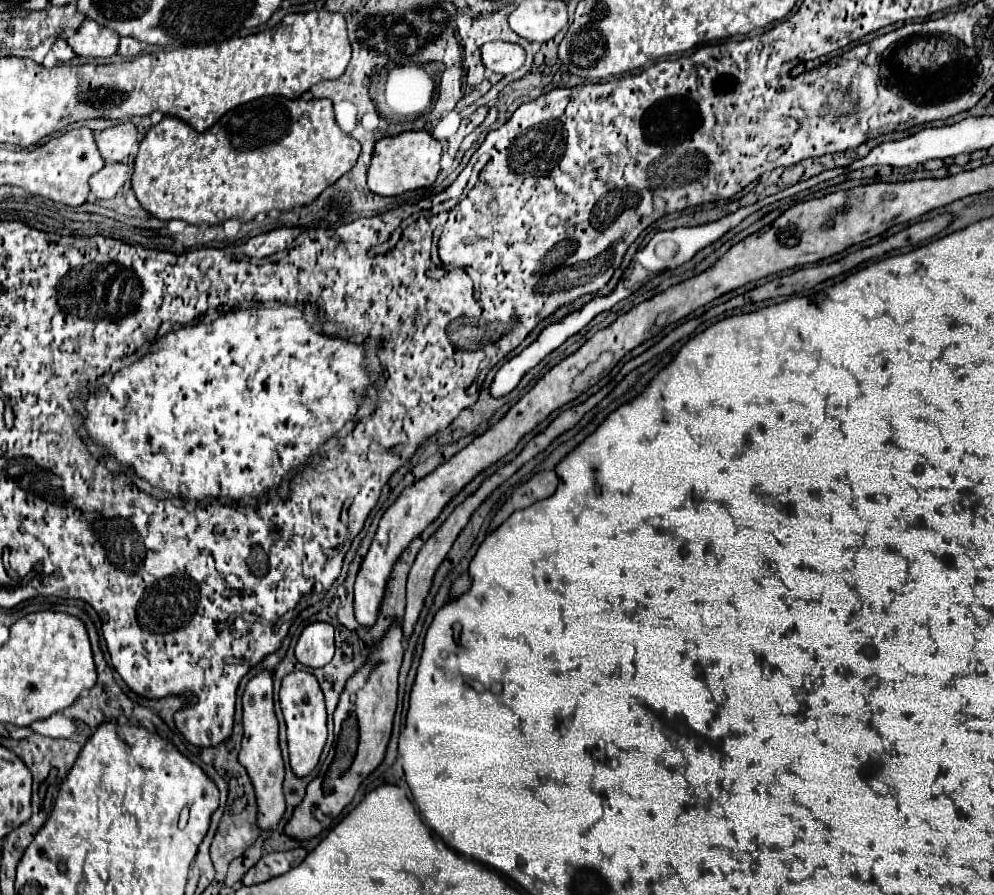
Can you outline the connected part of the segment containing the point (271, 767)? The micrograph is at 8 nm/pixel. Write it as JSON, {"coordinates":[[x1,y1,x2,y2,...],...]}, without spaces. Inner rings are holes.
{"coordinates":[[260,672,246,684,246,692,242,696,244,702,244,738,238,762,246,768,258,804,256,824,260,830,272,830,280,822,284,814,284,796,282,796,282,780,284,780,284,762,278,748,278,720,274,714,272,702,272,674]]}

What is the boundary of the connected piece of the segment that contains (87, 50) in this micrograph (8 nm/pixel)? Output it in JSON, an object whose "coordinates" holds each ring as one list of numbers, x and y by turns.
{"coordinates":[[86,18,74,36,68,38,68,44,78,56,84,58,108,58,118,50,118,32,98,22]]}

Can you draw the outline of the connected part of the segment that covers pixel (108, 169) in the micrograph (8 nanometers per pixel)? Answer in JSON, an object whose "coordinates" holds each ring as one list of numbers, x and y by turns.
{"coordinates":[[106,164,100,172,90,178,90,190,100,200,110,200,118,194,118,190,128,180,128,166,126,164]]}

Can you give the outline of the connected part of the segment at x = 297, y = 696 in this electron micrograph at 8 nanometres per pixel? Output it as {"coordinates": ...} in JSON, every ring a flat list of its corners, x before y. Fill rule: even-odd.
{"coordinates":[[290,672,282,678,280,688,280,708,288,726,288,754,290,754,290,768,294,776,304,778,308,776,322,754,326,744,326,706,324,694,310,672]]}

